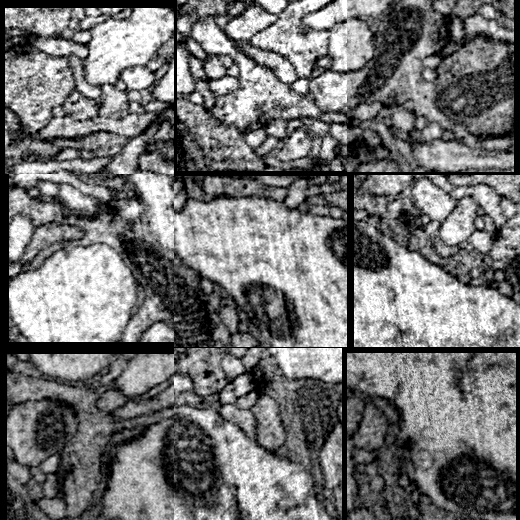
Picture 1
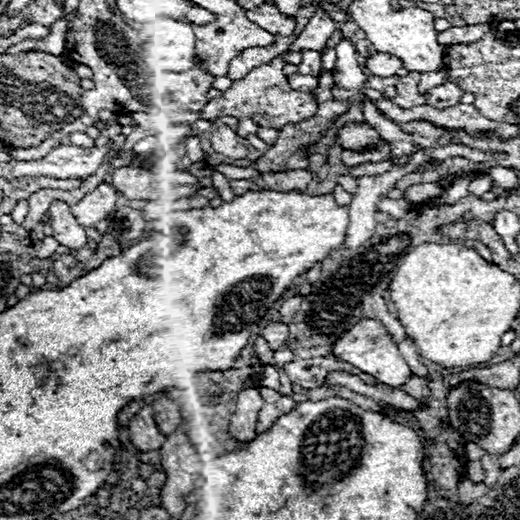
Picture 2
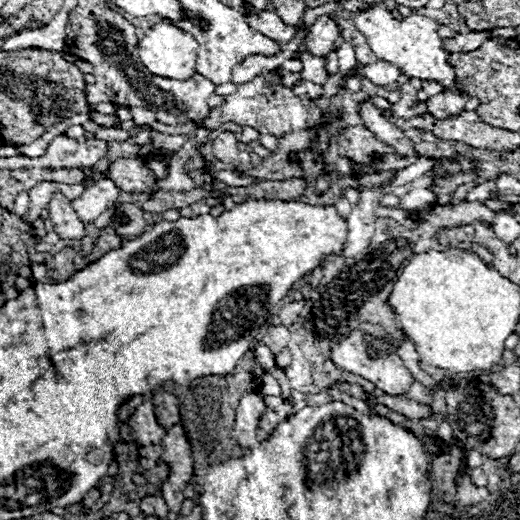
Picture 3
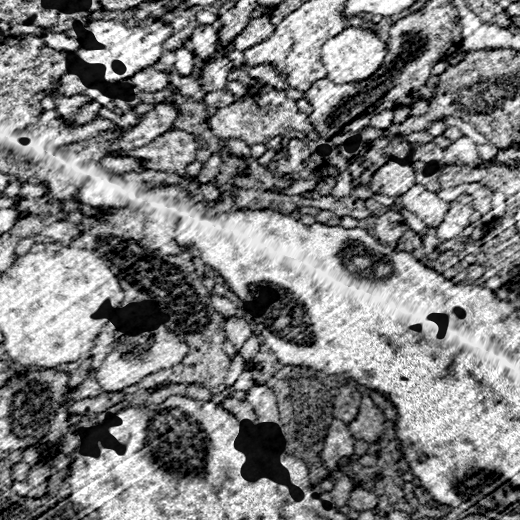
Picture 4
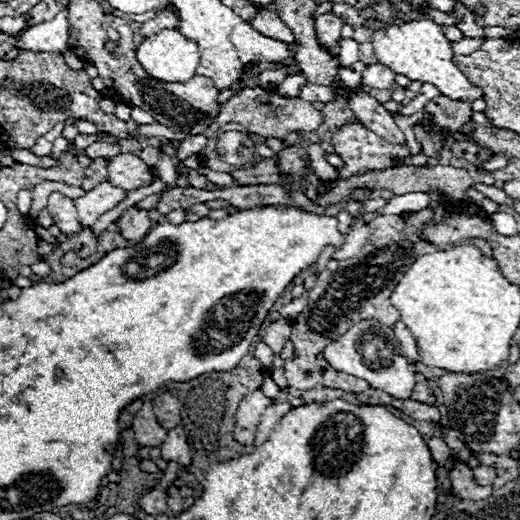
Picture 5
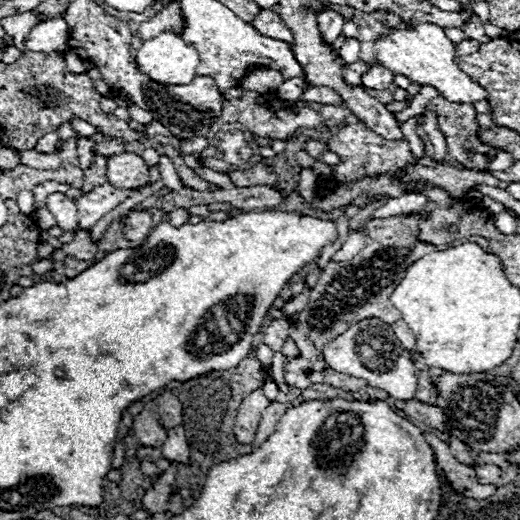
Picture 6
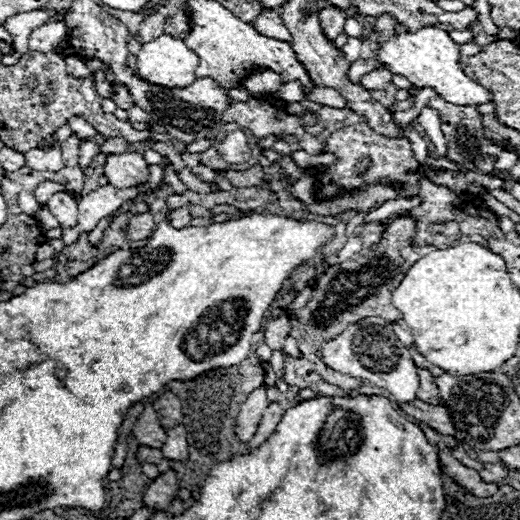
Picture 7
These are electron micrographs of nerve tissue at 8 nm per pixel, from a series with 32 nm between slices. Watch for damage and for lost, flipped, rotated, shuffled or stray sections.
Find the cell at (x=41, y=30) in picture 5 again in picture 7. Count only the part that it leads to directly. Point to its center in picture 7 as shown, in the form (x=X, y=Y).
(x=46, y=37)

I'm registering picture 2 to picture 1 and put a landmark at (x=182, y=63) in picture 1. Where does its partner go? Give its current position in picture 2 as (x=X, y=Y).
(x=339, y=60)

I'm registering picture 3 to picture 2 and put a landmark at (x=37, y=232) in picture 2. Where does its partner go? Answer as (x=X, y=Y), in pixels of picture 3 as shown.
(x=36, y=226)

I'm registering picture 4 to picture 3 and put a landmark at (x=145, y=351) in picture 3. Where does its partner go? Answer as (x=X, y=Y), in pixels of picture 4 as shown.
(x=364, y=344)

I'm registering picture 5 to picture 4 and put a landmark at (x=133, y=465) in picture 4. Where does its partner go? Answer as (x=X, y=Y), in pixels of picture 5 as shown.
(x=375, y=469)

